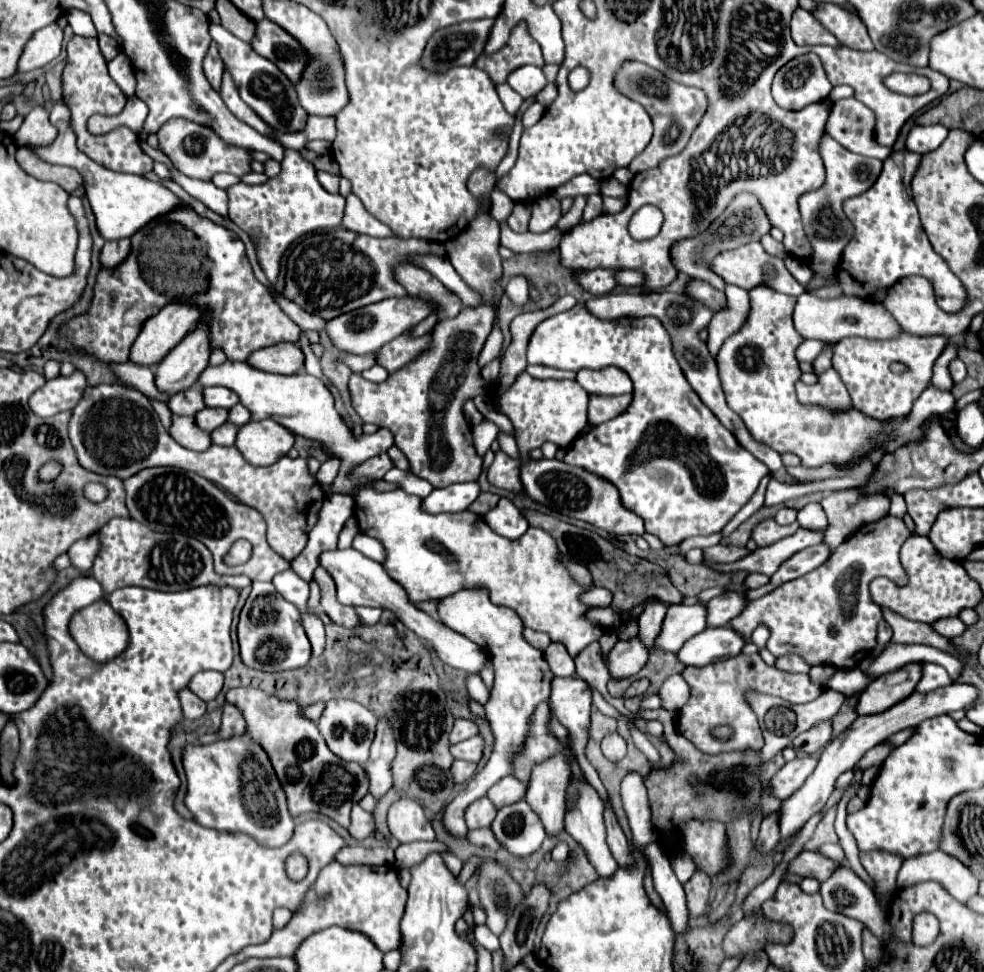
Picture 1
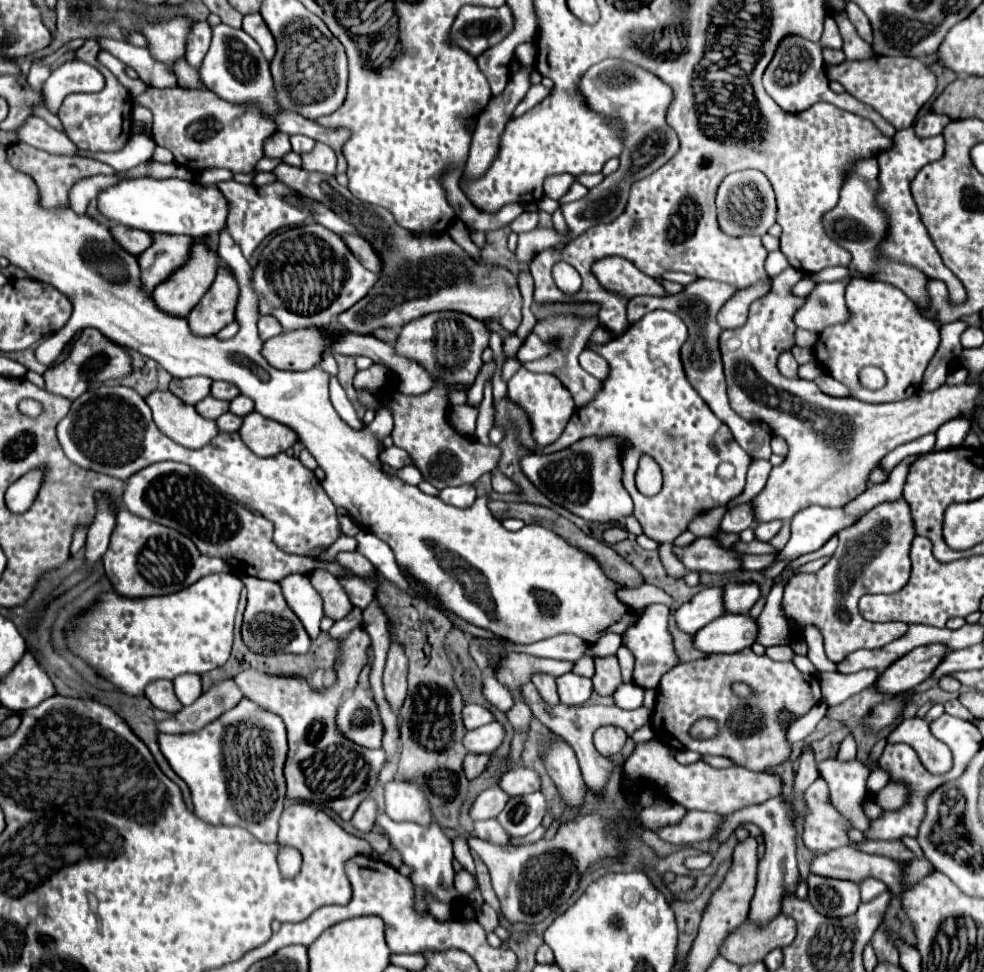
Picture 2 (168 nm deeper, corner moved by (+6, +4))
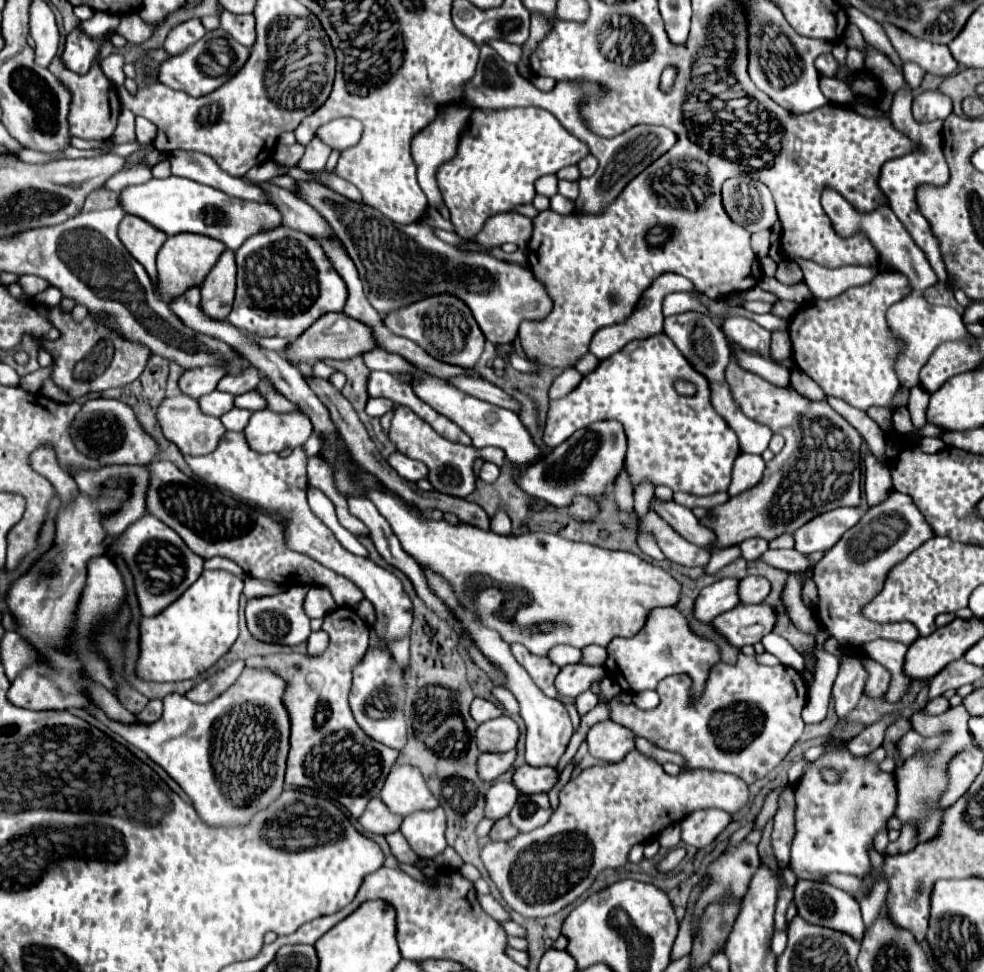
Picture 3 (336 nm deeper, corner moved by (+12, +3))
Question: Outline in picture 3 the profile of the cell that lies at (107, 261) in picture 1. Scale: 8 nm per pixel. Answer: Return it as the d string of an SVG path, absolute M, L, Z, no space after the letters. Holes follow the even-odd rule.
M124 216L118 226L118 234L126 250L146 268L157 291L156 254L166 240L166 234L136 216Z

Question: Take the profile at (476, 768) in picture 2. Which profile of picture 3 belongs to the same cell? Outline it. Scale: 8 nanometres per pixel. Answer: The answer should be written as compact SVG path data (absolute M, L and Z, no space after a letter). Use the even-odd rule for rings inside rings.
M510 750L510 752L502 752L502 754L480 754L478 758L478 774L480 778L484 778L486 782L492 782L496 780L500 774L504 774L512 762L516 758L516 750Z

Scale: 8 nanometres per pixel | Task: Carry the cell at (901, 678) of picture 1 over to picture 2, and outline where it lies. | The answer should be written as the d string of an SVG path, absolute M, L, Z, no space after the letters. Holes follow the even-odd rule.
M922 645L898 659L886 673L878 677L878 689L882 693L906 693L914 689L918 683L928 679L938 663L948 653L946 645Z

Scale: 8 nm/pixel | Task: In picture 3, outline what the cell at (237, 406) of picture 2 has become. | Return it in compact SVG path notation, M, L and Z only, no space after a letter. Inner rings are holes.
M248 392L248 394L236 396L234 406L236 406L236 408L244 408L244 410L256 412L256 410L262 410L262 408L266 406L266 402L264 402L264 398L260 398L258 392L256 392L256 394L254 394L254 392Z

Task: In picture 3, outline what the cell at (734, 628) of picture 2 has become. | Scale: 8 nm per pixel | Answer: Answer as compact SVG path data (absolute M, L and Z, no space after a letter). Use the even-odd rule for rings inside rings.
M738 604L736 608L720 614L712 620L712 628L728 640L730 646L742 648L746 644L760 642L776 622L776 614L766 604Z

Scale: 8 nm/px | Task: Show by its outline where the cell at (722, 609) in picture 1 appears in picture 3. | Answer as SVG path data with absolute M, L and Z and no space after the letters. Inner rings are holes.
M746 576L738 584L740 604L760 604L770 592L770 582L758 576Z

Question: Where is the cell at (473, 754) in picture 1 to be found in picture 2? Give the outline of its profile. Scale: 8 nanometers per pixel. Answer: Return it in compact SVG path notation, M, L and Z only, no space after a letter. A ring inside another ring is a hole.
M492 721L474 731L468 731L464 741L466 741L466 749L470 753L492 753L504 741L504 725L498 721Z

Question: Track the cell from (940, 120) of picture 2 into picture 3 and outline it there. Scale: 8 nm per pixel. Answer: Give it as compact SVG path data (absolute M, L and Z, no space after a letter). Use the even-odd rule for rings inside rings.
M938 90L934 92L924 92L914 98L912 104L914 118L918 122L930 122L930 120L944 120L952 112L952 102L948 96L940 94Z

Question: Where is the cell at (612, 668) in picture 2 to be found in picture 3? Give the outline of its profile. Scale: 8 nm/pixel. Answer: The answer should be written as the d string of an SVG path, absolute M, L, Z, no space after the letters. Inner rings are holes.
M584 692L584 694L580 694L578 698L576 698L576 708L578 708L578 712L580 712L580 716L582 714L586 714L588 710L592 710L594 706L598 704L598 698L596 698L596 694L594 692Z

